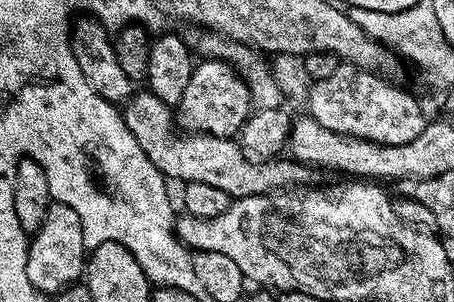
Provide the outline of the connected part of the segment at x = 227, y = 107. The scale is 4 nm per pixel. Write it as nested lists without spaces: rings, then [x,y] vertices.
[[[203,59],[192,68],[189,87],[177,107],[177,125],[184,133],[234,138],[253,112],[250,92],[228,62]]]

